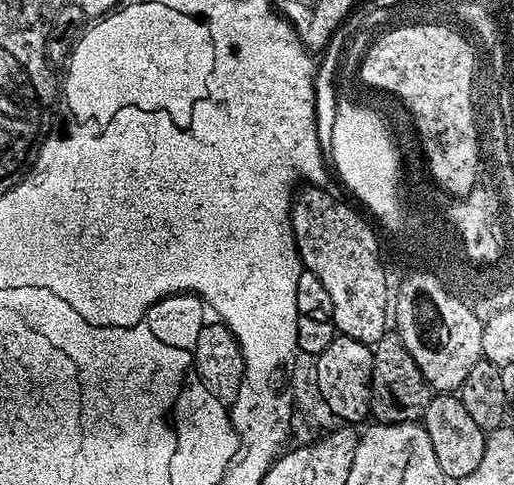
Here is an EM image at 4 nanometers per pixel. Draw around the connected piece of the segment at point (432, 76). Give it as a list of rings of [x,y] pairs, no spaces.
[[[408,24],[396,27],[389,29],[384,36],[376,35],[372,39],[370,47],[361,57],[357,75],[369,87],[380,88],[381,91],[396,96],[411,111],[432,178],[448,192],[448,197],[462,197],[470,193],[478,181],[475,171],[475,128],[471,128],[471,100],[467,100],[467,88],[471,88],[472,75],[470,52],[467,52],[463,40],[452,36],[451,32],[446,32],[443,28],[410,28]]]

